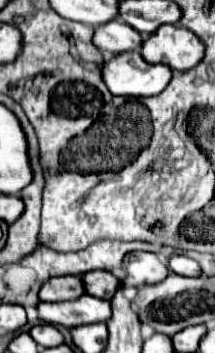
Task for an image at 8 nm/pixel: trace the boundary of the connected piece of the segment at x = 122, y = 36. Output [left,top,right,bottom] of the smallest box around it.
[93,20,143,54]

